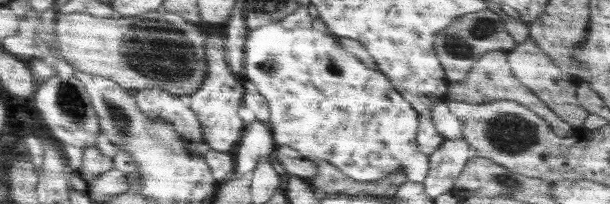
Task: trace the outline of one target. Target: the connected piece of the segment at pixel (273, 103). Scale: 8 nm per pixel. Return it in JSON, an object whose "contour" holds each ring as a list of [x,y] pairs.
{"contour":[[[267,24],[250,30],[245,38],[244,43],[244,78],[252,82],[258,89],[258,92],[265,98],[270,109],[270,126],[272,126],[272,136],[274,136],[274,144],[278,146],[290,146],[294,150],[300,152],[300,156],[318,156],[318,160],[326,160],[330,164],[334,164],[338,170],[342,170],[346,176],[350,176],[358,182],[372,182],[380,180],[397,170],[403,170],[403,175],[406,181],[422,183],[429,171],[429,156],[419,151],[417,143],[418,130],[418,114],[412,108],[412,105],[402,98],[399,92],[394,90],[388,77],[380,71],[374,70],[366,66],[360,59],[357,59],[354,54],[348,52],[339,42],[338,37],[328,32],[321,32],[314,29],[312,26],[290,27],[286,28],[280,24]]]}

